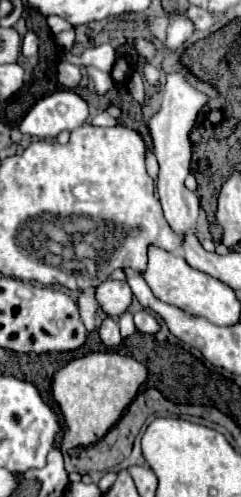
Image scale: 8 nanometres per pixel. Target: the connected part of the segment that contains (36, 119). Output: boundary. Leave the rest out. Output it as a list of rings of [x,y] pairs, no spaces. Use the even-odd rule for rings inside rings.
[[[60,90],[42,98],[22,120],[20,132],[42,140],[56,138],[60,132],[80,128],[88,118],[88,104],[72,90]]]

